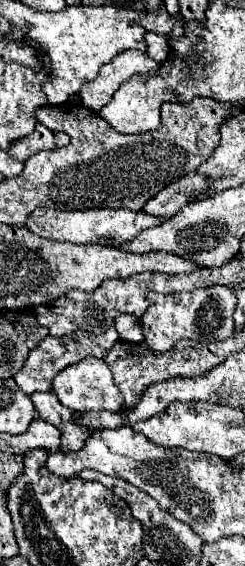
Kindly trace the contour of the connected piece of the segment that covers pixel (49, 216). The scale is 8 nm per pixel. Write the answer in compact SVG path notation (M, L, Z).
M39 208L33 210L25 222L25 226L43 238L51 240L63 240L73 244L101 244L101 246L121 246L131 242L131 238L137 238L137 234L145 228L159 226L161 220L157 216L149 216L143 212L131 212L125 208L111 210L111 208L97 208L97 210L51 210L51 208Z

